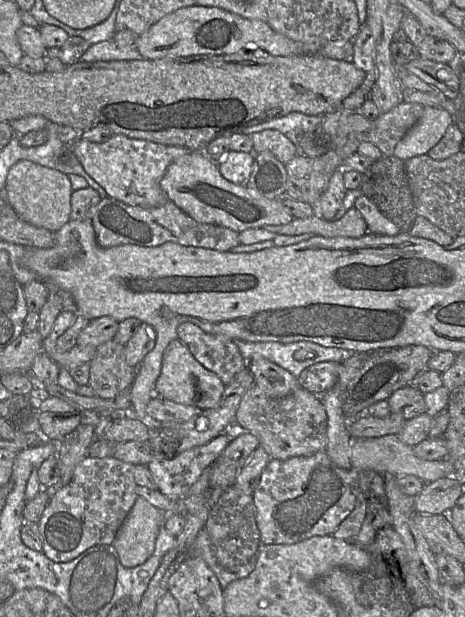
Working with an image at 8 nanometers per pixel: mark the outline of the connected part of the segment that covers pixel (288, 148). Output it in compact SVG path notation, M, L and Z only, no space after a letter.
M265 129L251 134L250 137L255 154L269 151L284 164L296 155L296 148L292 141L277 130Z

